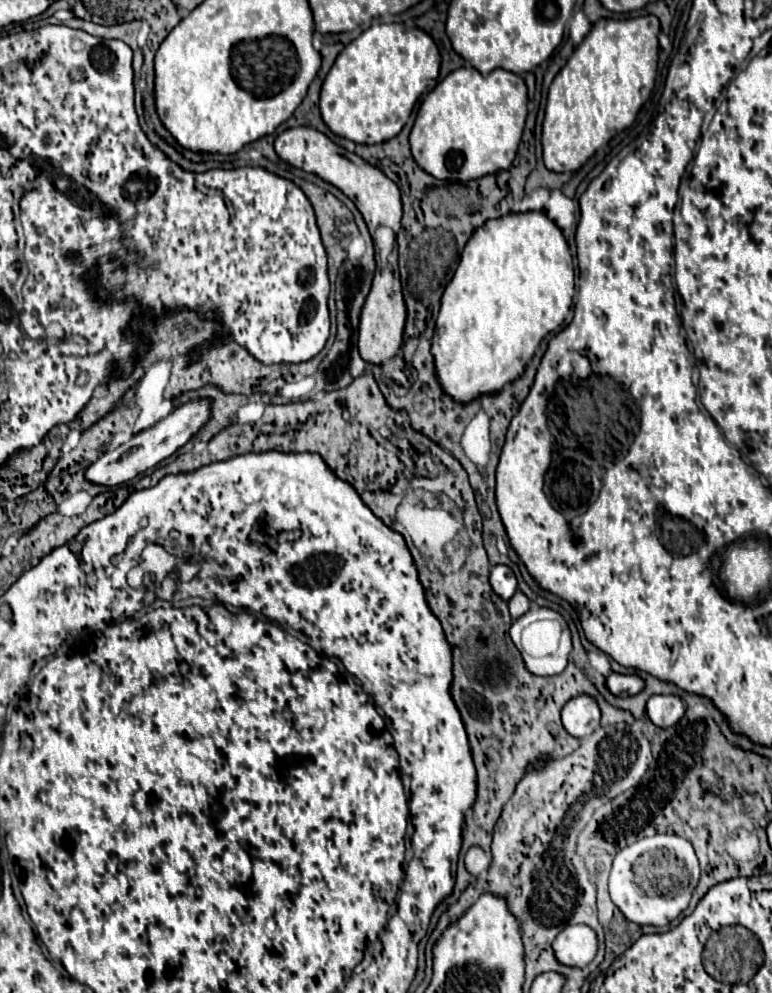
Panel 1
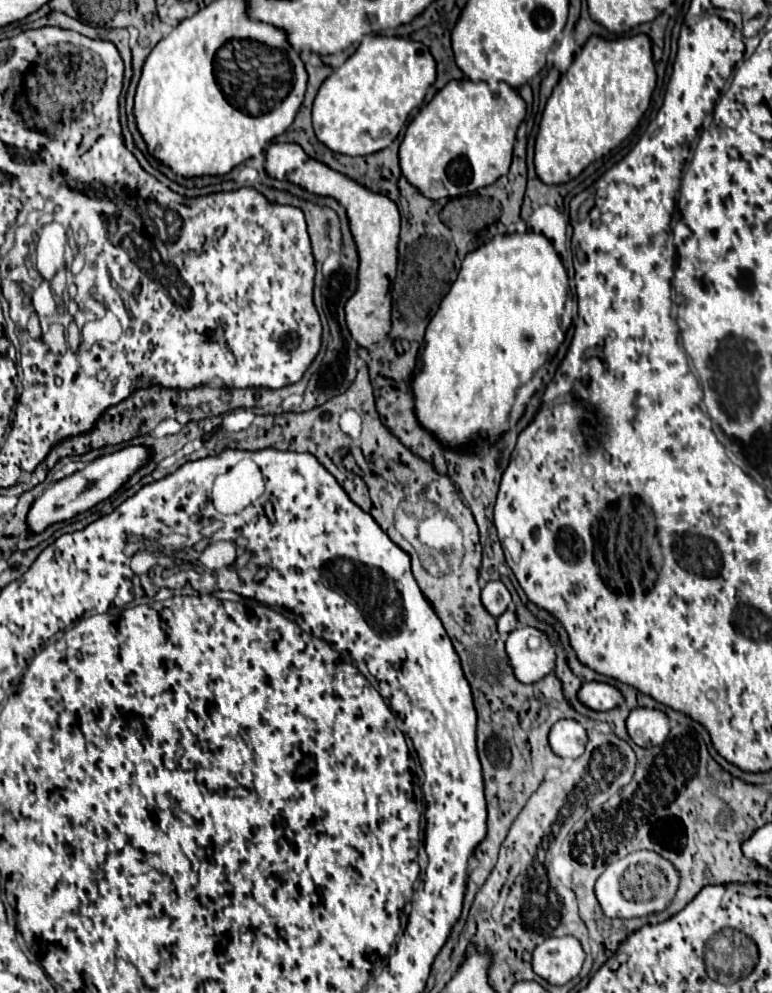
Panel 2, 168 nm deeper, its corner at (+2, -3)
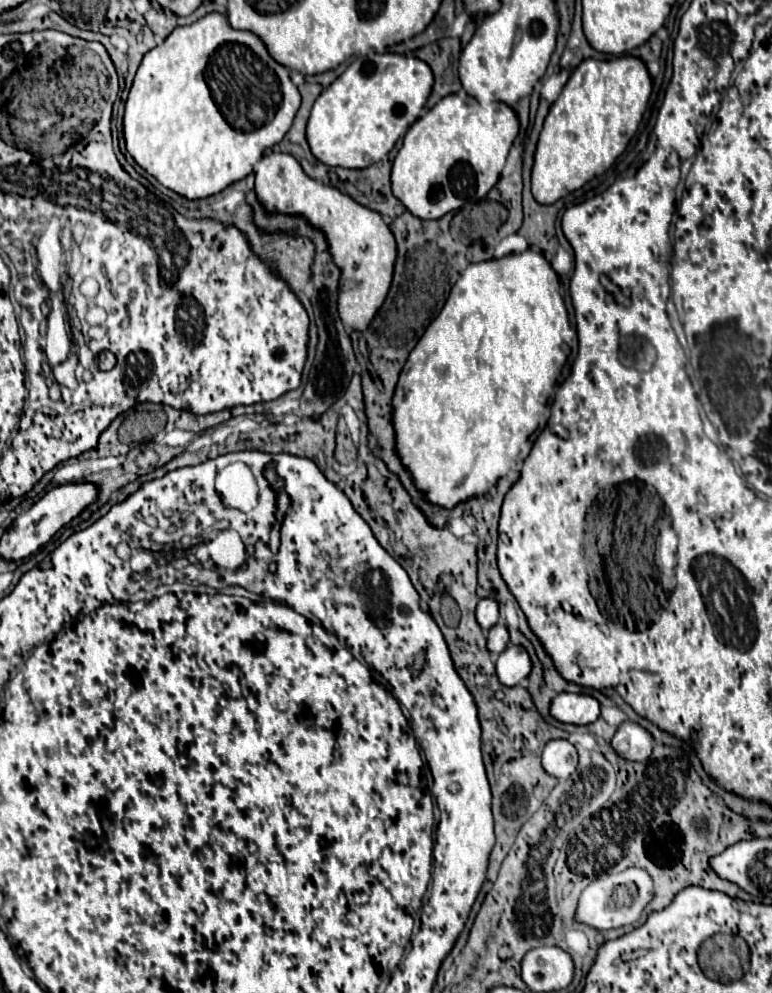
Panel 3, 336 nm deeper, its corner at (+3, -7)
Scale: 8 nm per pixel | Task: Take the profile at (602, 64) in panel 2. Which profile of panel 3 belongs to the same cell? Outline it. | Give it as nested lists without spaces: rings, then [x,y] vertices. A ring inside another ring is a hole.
[[[631,55],[609,61],[585,59],[571,73],[543,123],[531,172],[535,201],[553,205],[593,177],[603,175],[635,135],[649,95],[651,77],[641,59]]]

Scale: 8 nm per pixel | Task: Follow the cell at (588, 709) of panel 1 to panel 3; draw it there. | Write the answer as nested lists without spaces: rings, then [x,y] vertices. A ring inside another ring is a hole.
[[[567,739],[549,741],[543,749],[543,769],[557,779],[567,779],[577,769],[577,749]]]

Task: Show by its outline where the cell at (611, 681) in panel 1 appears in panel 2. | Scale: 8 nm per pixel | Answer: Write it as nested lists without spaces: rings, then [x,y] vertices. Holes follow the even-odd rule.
[[[598,681],[584,683],[578,697],[584,705],[588,705],[596,711],[608,711],[608,709],[614,709],[624,703],[624,695],[614,685],[598,683]]]

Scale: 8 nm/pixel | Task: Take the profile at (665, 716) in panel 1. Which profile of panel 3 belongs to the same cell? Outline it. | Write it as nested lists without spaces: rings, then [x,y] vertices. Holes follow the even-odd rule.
[[[623,723],[611,739],[613,751],[627,761],[647,761],[653,749],[653,737],[637,723]]]

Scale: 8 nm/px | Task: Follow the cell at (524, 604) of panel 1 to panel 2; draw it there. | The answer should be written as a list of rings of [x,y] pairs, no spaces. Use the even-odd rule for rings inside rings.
[[[512,607],[498,617],[498,631],[500,633],[510,633],[512,629],[516,629],[516,625],[518,625],[518,617]]]

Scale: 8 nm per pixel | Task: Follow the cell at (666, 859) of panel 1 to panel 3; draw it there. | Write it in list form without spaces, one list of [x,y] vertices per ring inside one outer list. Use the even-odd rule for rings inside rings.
[[[629,867],[617,875],[599,877],[589,887],[585,887],[577,903],[575,921],[589,925],[593,929],[599,929],[599,931],[631,925],[639,919],[641,911],[651,899],[653,899],[653,883],[651,883],[649,873],[637,867]]]

